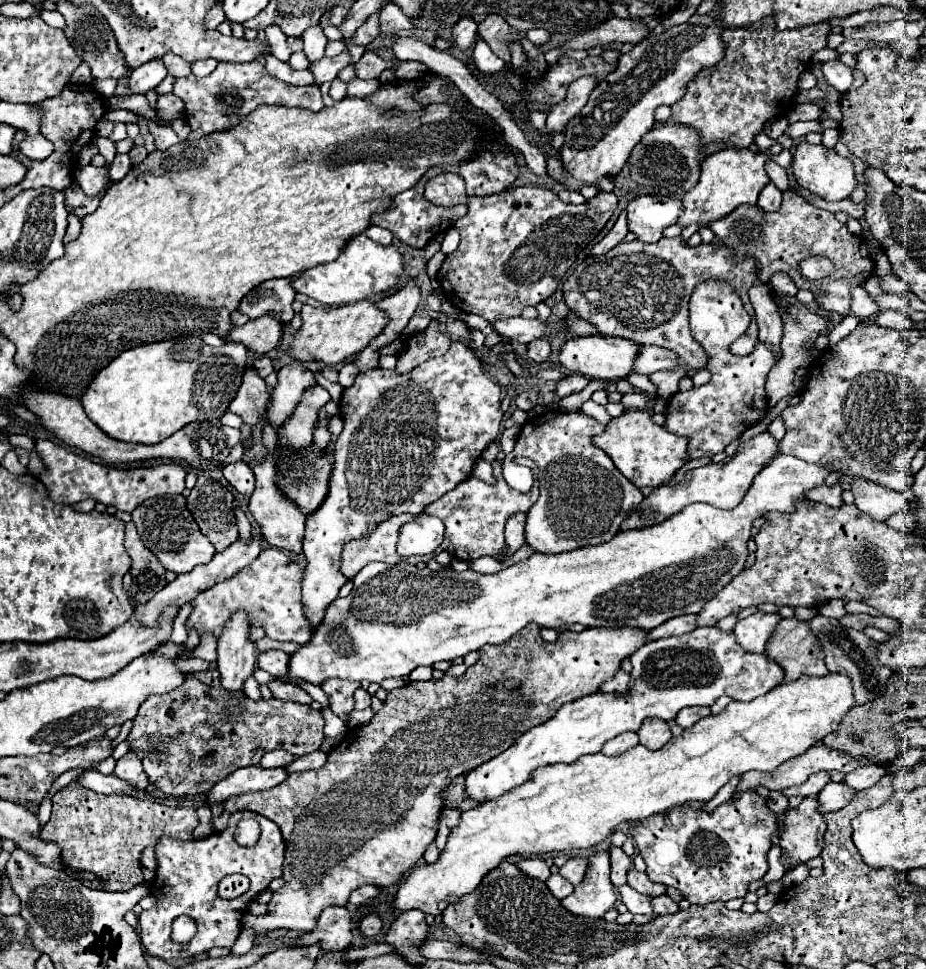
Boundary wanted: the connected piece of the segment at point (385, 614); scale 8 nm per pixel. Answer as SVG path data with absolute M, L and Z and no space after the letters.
M779 453L757 473L755 483L735 509L723 511L709 503L693 503L659 525L621 531L607 543L579 547L559 555L533 553L529 559L493 575L479 575L473 569L463 573L453 569L433 573L427 569L419 571L409 563L369 563L353 577L353 591L327 607L325 619L313 629L311 641L291 655L287 679L301 679L313 685L323 685L333 677L381 683L387 677L405 677L419 665L431 667L437 661L463 657L485 643L505 643L531 621L551 629L581 623L585 627L639 627L651 631L671 617L699 613L709 599L741 573L749 555L747 541L752 537L753 521L771 511L793 513L795 503L803 501L807 491L825 485L829 473L833 473L829 465L815 465Z

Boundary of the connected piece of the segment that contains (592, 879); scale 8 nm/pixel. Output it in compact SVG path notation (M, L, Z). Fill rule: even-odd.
M597 853L589 857L589 869L585 873L585 879L581 885L575 887L575 891L561 899L561 905L581 917L601 919L609 909L615 907L619 895L613 883L609 881L609 853Z

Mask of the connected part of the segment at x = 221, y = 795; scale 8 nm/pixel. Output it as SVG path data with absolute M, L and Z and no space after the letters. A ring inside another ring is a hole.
M261 765L241 767L209 789L209 793L205 795L205 805L223 803L233 795L241 795L241 793L249 793L249 791L271 789L271 787L279 785L281 781L285 781L287 775L289 773L285 769L263 769Z

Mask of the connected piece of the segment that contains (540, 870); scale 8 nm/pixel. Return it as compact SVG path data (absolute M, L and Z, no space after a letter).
M543 857L521 859L521 861L517 861L517 867L519 867L525 875L529 875L529 877L533 877L533 879L539 879L539 881L545 881L545 879L551 875L549 865L545 863Z

